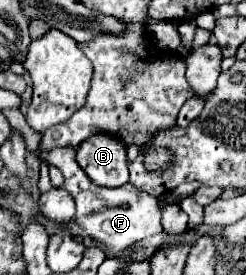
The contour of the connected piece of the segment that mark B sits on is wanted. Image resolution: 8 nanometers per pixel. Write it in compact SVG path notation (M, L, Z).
M93 132L79 144L77 162L95 184L113 188L129 182L127 146L115 134Z

